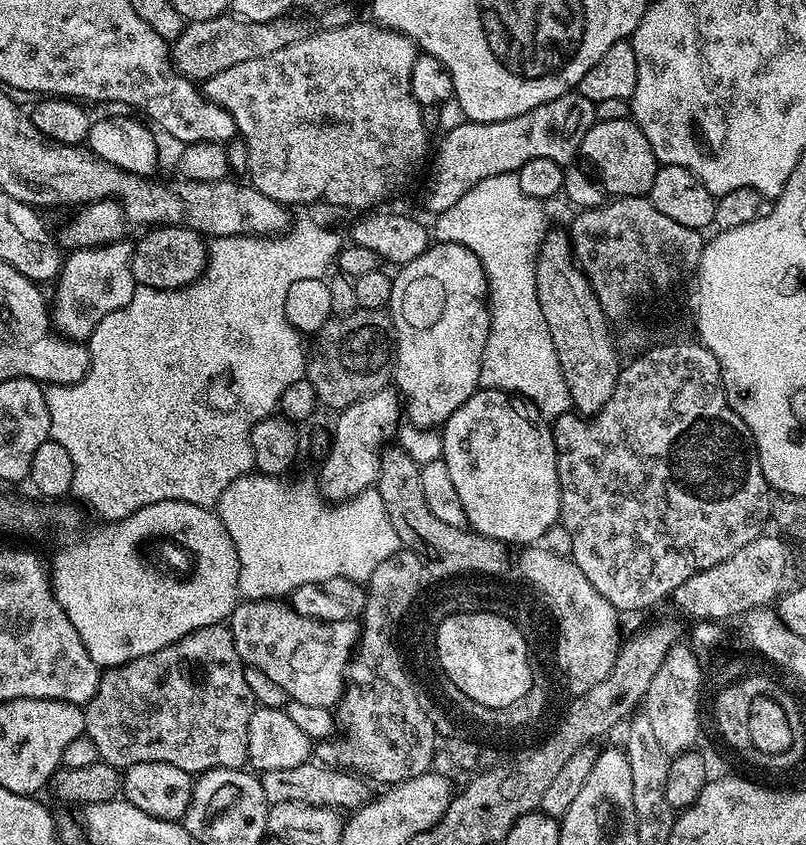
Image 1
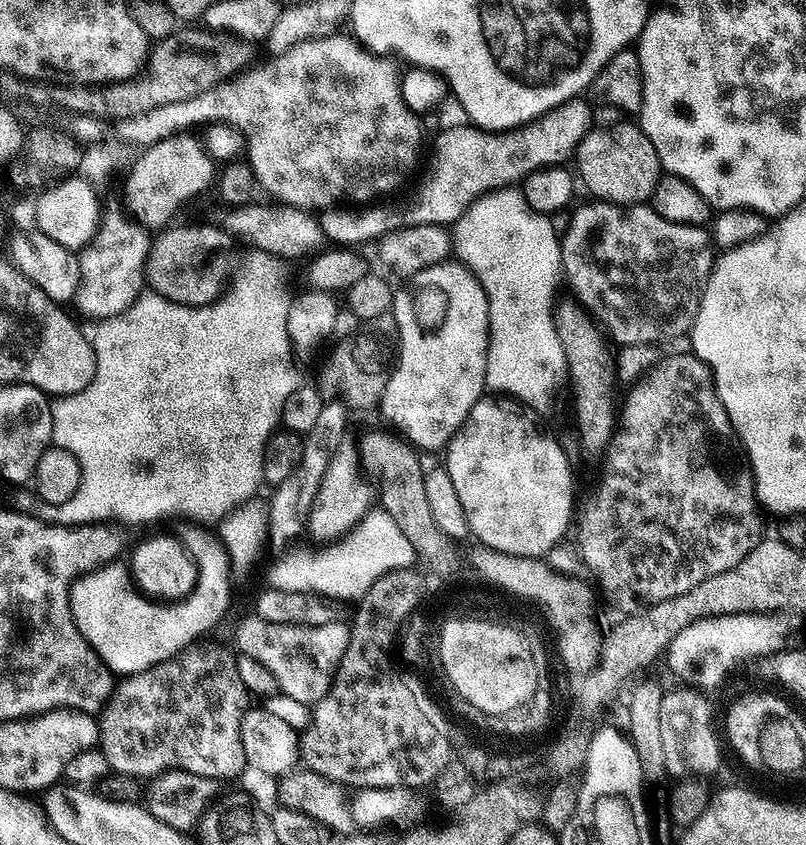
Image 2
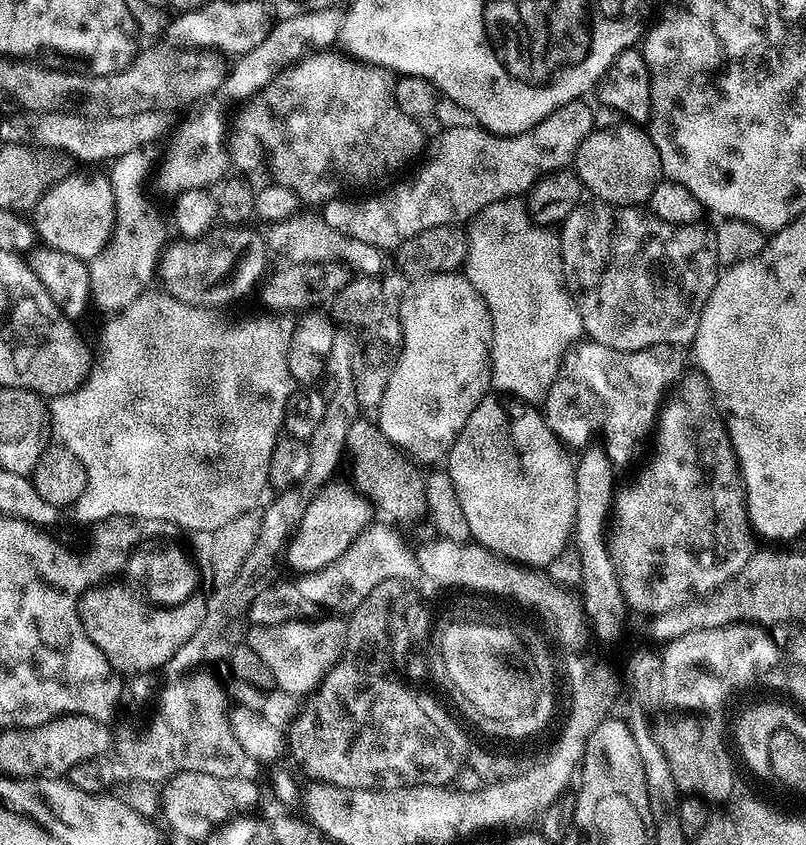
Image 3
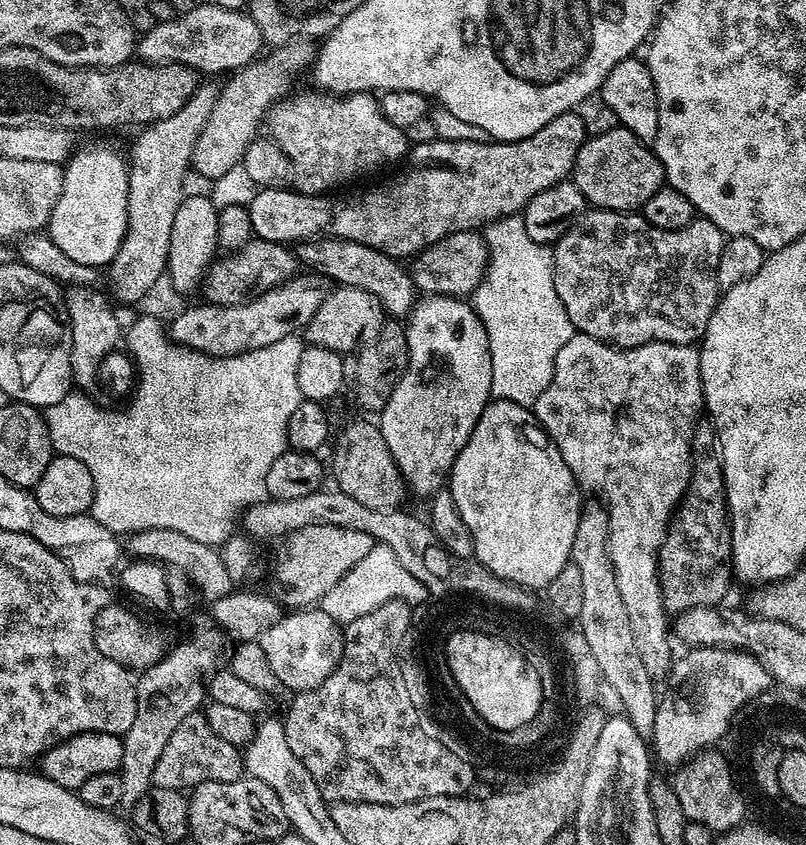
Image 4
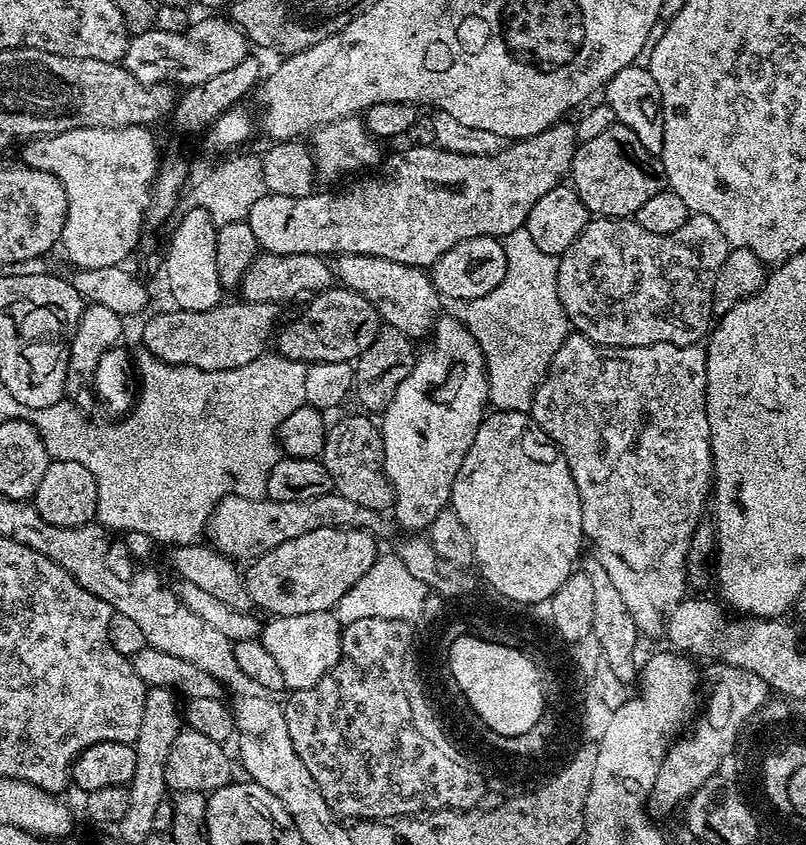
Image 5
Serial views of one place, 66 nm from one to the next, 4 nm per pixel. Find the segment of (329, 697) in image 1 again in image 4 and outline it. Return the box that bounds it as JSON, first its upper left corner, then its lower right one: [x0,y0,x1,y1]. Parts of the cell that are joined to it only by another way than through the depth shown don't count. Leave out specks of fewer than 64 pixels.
[259,606,342,690]

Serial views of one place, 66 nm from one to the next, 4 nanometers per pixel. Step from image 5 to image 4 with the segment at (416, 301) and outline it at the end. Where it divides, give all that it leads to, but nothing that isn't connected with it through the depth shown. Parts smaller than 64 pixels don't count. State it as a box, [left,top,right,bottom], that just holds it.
[294,236,418,317]

